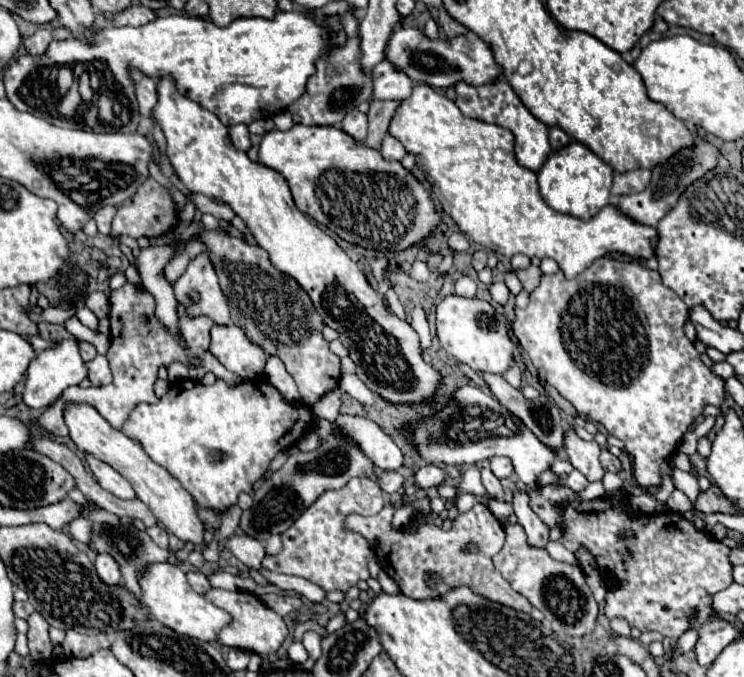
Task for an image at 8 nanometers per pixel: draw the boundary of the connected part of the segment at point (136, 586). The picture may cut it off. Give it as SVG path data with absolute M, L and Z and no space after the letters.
M72 489L72 491L68 493L68 499L72 499L76 505L82 507L80 517L92 521L92 537L90 537L88 545L90 545L96 553L108 553L108 555L114 557L114 561L120 565L120 573L122 573L122 577L124 577L124 583L122 583L124 589L130 591L130 593L142 603L142 589L140 589L140 583L138 583L138 581L140 581L144 569L146 569L148 565L152 565L152 563L164 563L164 561L168 561L170 551L160 549L160 547L148 537L146 531L138 531L138 529L132 527L132 525L124 525L118 515L108 513L108 511L104 511L104 509L100 509L100 507L94 507L78 489Z

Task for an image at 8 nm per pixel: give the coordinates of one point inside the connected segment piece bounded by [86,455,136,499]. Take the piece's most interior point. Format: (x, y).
(111, 480)

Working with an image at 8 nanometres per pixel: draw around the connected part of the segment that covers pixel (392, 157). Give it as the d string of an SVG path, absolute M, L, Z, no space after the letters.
M386 135L386 137L384 137L384 143L382 143L380 153L382 153L382 157L384 157L386 161L402 161L402 157L406 155L402 143L400 143L398 139L394 139L392 135Z

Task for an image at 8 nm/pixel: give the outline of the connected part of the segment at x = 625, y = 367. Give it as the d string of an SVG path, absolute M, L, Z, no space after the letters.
M602 257L596 263L592 263L592 267L588 267L584 273L580 273L576 279L566 279L562 271L558 271L554 275L544 275L540 285L530 293L528 307L516 309L512 331L514 331L516 339L520 341L520 345L524 347L524 351L528 353L532 365L536 367L538 377L544 379L546 385L554 387L564 399L568 399L576 407L580 417L602 423L610 435L624 441L624 449L632 457L636 483L644 489L652 489L652 487L660 487L660 483L662 483L660 467L662 467L664 461L670 461L670 457L674 455L674 451L678 449L678 445L682 441L682 435L688 431L690 423L702 413L702 409L706 405L720 407L722 401L724 401L724 391L726 391L724 389L724 379L714 375L712 369L702 363L700 353L694 349L692 341L684 335L684 323L686 321L688 321L688 305L672 289L664 287L658 271L650 271L636 261L616 261L616 259L610 259L610 257Z

